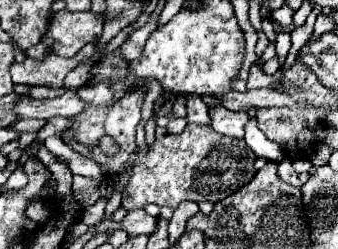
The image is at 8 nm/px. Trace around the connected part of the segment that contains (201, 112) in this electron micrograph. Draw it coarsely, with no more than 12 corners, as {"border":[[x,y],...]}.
{"border":[[187,94],[187,122],[209,124],[209,106]]}

